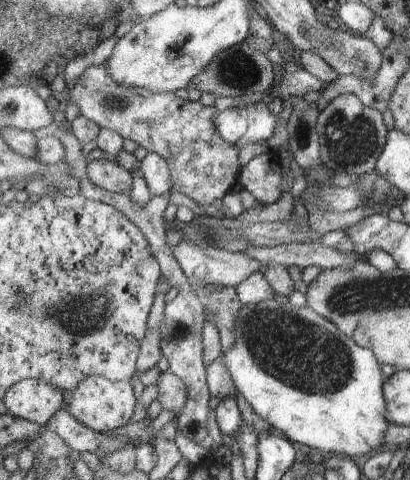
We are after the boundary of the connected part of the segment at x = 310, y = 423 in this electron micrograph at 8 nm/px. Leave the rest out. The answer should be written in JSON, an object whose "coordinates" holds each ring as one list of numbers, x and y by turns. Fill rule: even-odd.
{"coordinates":[[276,295,274,300,243,306,241,310,234,330,236,342,224,350,223,361,237,390,262,419,286,434,295,445,304,444,350,458,370,457,377,453,378,447,387,445,386,430,390,422,386,418,386,376,370,348,346,336,308,305,305,308,294,306,286,296]]}

